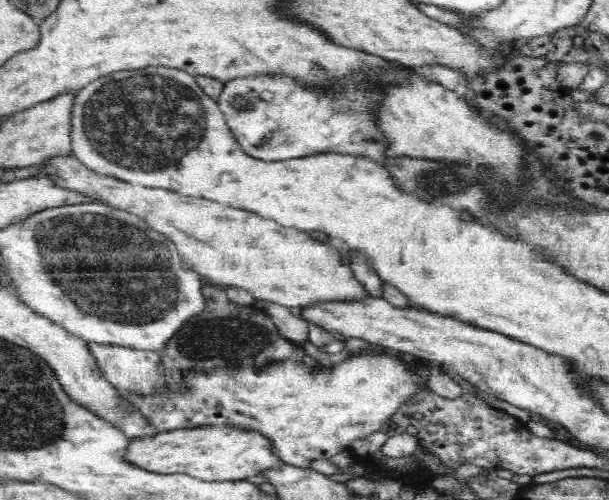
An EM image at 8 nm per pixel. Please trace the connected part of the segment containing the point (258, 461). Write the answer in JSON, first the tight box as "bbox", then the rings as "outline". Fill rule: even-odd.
{"bbox":[121,429,282,482],"outline":[[[178,429],[132,437],[121,461],[156,476],[186,475],[207,482],[244,480],[282,463],[272,457],[266,440],[248,437],[247,431],[239,429]]]}

